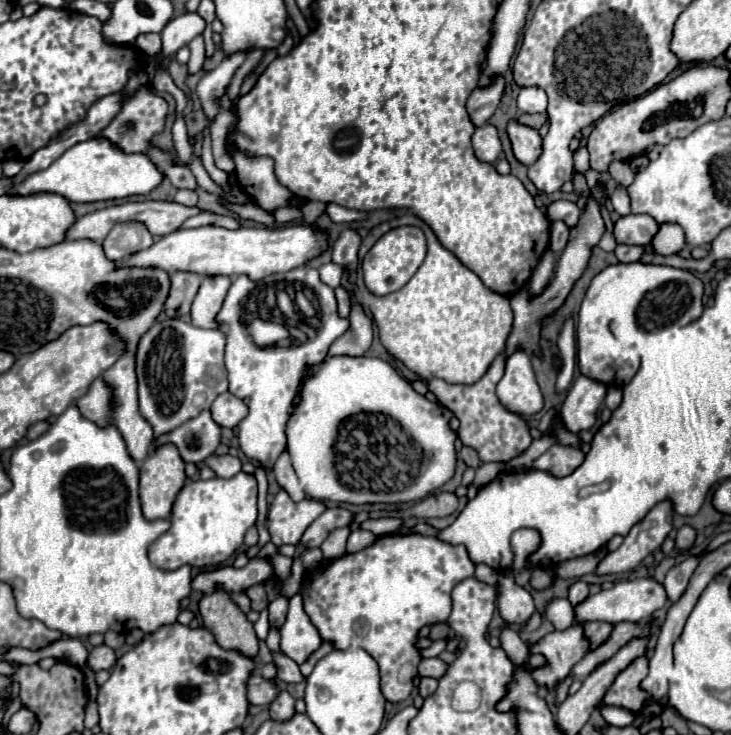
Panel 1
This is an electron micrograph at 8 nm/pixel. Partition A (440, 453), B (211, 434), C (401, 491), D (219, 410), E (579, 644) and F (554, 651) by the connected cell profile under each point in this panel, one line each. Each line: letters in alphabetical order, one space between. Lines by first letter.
A C
B
D
E F

